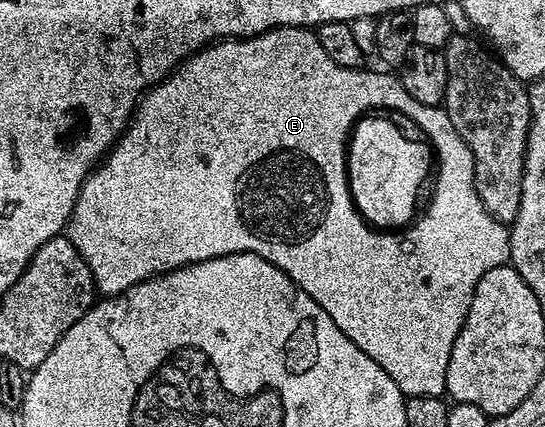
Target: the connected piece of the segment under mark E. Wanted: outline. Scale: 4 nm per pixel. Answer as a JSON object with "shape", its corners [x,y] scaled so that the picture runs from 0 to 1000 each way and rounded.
{"shape":[[[506,63],[495,73],[483,75],[481,82],[461,82],[455,91],[424,91],[415,87],[400,98],[385,101],[380,110],[371,110],[360,129],[350,129],[334,143],[306,183],[297,185],[283,204],[275,204],[259,225],[251,255],[246,260],[242,279],[237,281],[237,295],[222,309],[220,326],[200,347],[200,361],[183,375],[178,389],[163,403],[163,412],[152,424],[152,433],[145,443],[145,461],[138,471],[138,489],[127,511],[123,548],[127,562],[138,574],[138,583],[145,583],[152,611],[160,611],[160,621],[171,642],[172,674],[193,696],[224,691],[233,677],[279,653],[283,644],[299,644],[306,635],[319,635],[325,625],[341,625],[347,616],[363,616],[365,611],[393,607],[394,602],[409,602],[433,588],[468,593],[475,602],[497,611],[497,621],[519,630],[519,639],[527,639],[527,649],[534,649],[534,658],[541,658],[541,667],[549,667],[556,677],[556,686],[563,686],[578,705],[585,705],[585,714],[593,714],[594,728],[600,731],[600,742],[607,742],[607,752],[615,752],[615,761],[622,761],[622,770],[629,770],[629,780],[637,780],[637,789],[644,789],[644,799],[651,799],[651,808],[659,808],[659,817],[666,817],[666,827],[673,827],[673,836],[681,836],[681,845],[688,845],[688,855],[695,855],[703,864],[703,874],[710,874],[710,883],[717,883],[717,892],[725,892],[725,902],[732,902],[732,911],[745,930],[754,925],[815,927],[818,923],[817,904],[820,902],[820,845],[828,845],[828,808],[835,808],[835,789],[842,789],[842,770],[850,770],[850,752],[864,724],[868,679],[879,667],[886,639],[894,639],[910,625],[928,623],[934,616],[934,532],[916,520],[908,508],[901,508],[901,499],[890,494],[886,471],[879,466],[879,452],[872,443],[868,382],[813,382],[809,386],[809,447],[802,447],[802,475],[794,475],[794,494],[787,494],[787,513],[780,513],[780,522],[772,522],[772,532],[765,532],[765,541],[750,541],[750,550],[677,550],[677,541],[670,541],[670,532],[662,532],[662,522],[655,522],[655,504],[648,504],[648,485],[640,485],[640,457],[633,457],[633,410],[626,410],[626,316],[633,316],[633,297],[640,297],[640,279],[648,279],[648,269],[655,269],[655,260],[662,260],[666,251],[690,241],[736,251],[739,260],[750,260],[750,269],[758,269],[760,279],[765,279],[780,297],[782,307],[787,307],[798,335],[802,330],[853,335],[851,330],[842,330],[842,311],[835,311],[835,293],[828,293],[828,274],[820,274],[820,265],[809,251],[769,246],[769,237],[761,237],[761,227],[754,227],[754,218],[747,218],[747,208],[739,208],[736,187],[727,173],[708,171],[705,164],[699,164],[701,169],[670,164],[615,152],[615,143],[607,143],[607,133],[600,133],[600,122],[594,119],[593,105],[585,105],[580,70],[563,63]]]}

